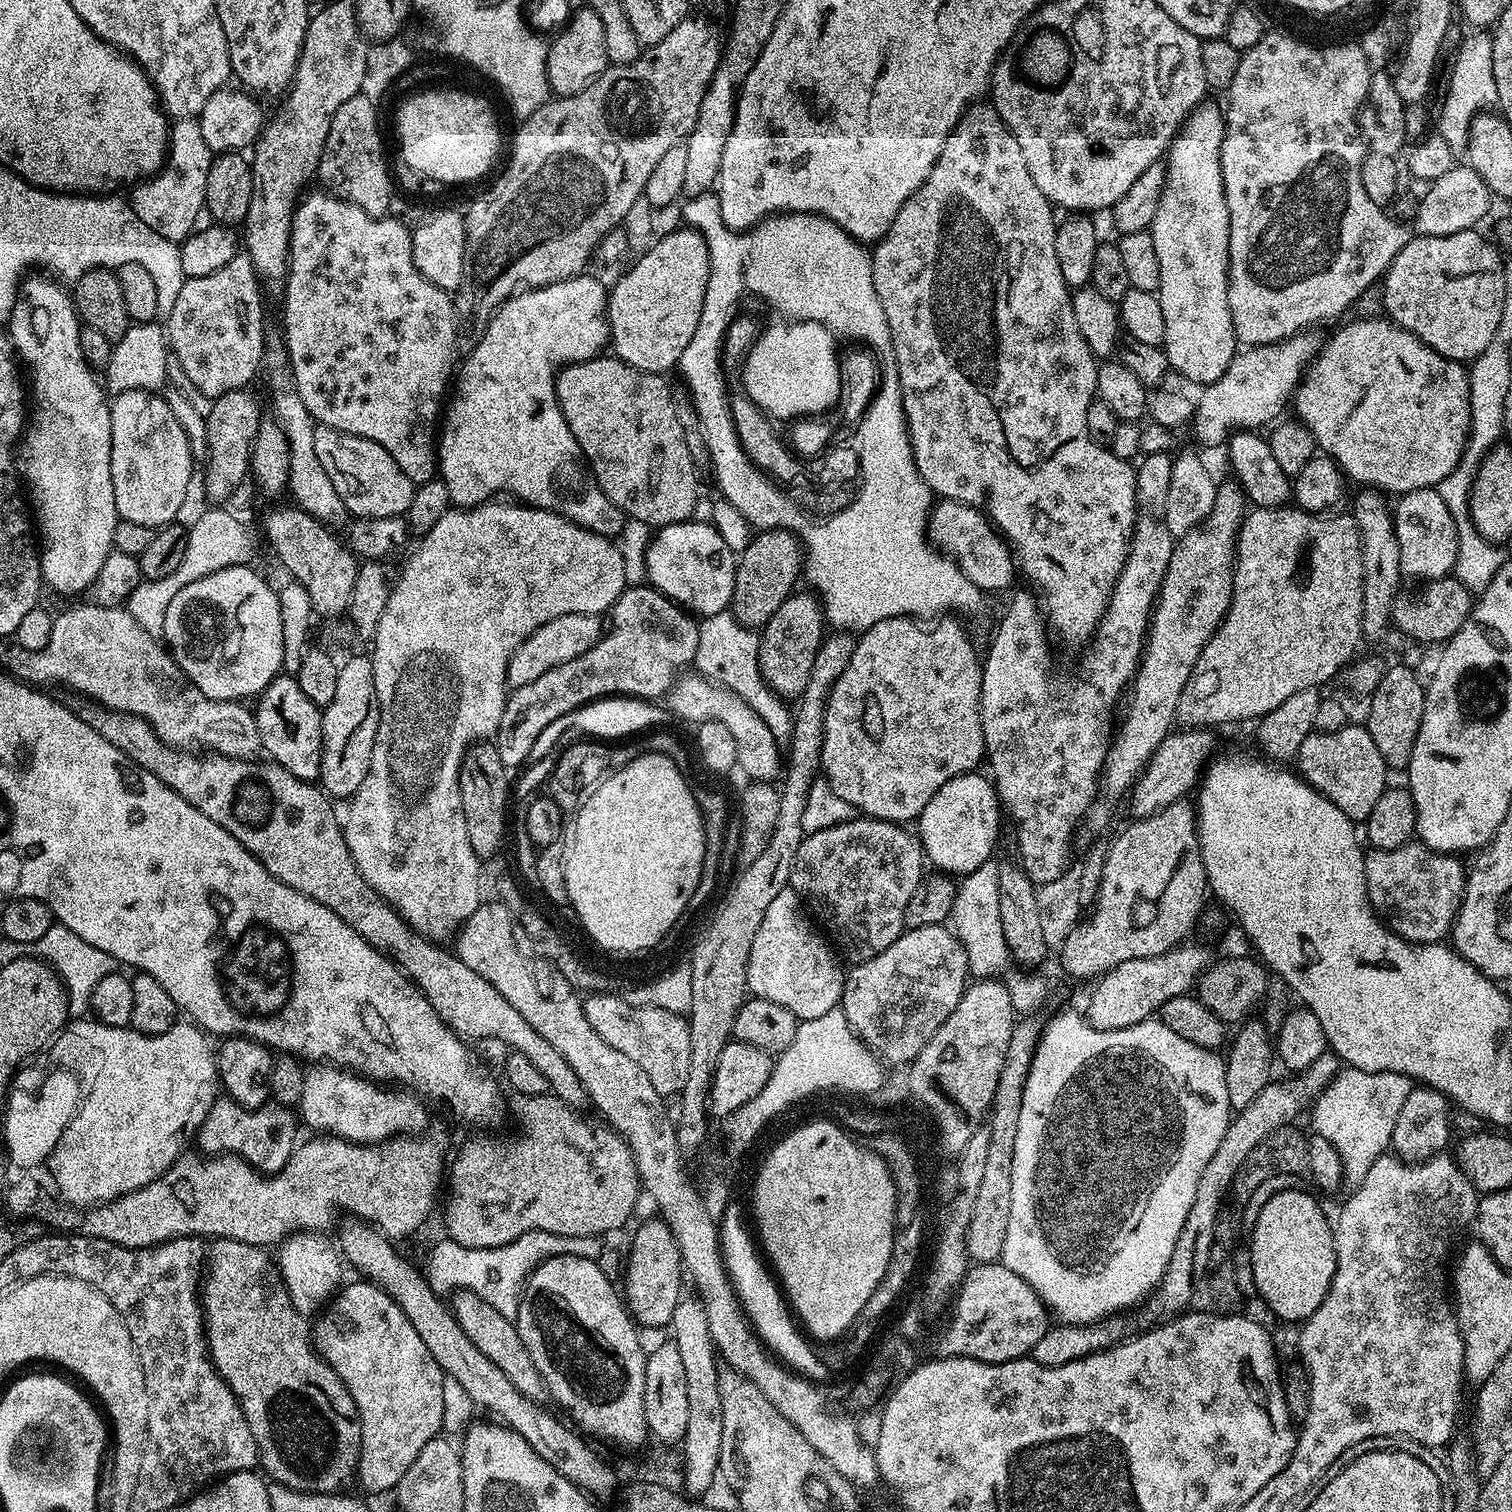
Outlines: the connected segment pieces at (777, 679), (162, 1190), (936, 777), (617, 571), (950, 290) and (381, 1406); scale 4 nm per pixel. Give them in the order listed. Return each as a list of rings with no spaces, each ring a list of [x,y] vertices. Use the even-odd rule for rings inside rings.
[[[811,591],[790,595],[768,619],[760,635],[758,662],[765,682],[788,702],[795,701],[810,682],[810,669],[814,666],[814,654],[826,635],[823,607]],[[812,595],[812,596],[811,596]],[[825,628],[825,629],[824,629]]]
[[[316,1134],[311,1137],[313,1140],[293,1148],[286,1166],[275,1174],[257,1172],[241,1156],[221,1154],[205,1158],[188,1150],[168,1167],[166,1178],[87,1209],[79,1231],[123,1248],[152,1248],[179,1236],[199,1236],[237,1240],[267,1249],[268,1244],[279,1245],[296,1232],[323,1233],[328,1230],[324,1228],[335,1222],[341,1208],[349,1212],[349,1217],[379,1228],[389,1238],[412,1236],[427,1222],[436,1202],[436,1190],[446,1172],[443,1142],[436,1136],[424,1135],[405,1134],[373,1146],[343,1140],[341,1136]]]
[[[895,616],[894,618],[886,618],[882,622],[874,622],[869,628],[863,629],[859,633],[856,645],[854,646],[854,654],[850,658],[850,666],[846,666],[846,670],[842,670],[842,678],[838,678],[838,682],[832,687],[831,694],[828,695],[826,702],[826,712],[824,714],[824,737],[822,738],[822,754],[820,755],[820,767],[822,769],[823,779],[828,782],[834,793],[838,794],[839,798],[848,802],[850,806],[855,808],[857,813],[863,814],[865,817],[874,820],[891,820],[893,822],[908,822],[904,820],[915,821],[926,806],[926,802],[930,802],[930,798],[934,798],[934,794],[938,794],[938,790],[942,790],[942,786],[946,786],[946,782],[950,782],[950,778],[958,778],[966,775],[967,772],[975,772],[981,766],[985,759],[986,753],[984,750],[984,735],[982,734],[982,718],[980,717],[980,687],[982,686],[982,656],[978,651],[976,653],[976,644],[968,637],[968,632],[959,624],[959,619],[956,618],[940,618],[935,621],[936,624],[932,628],[932,632],[928,628],[923,628],[919,619],[911,616]]]
[[[489,502],[487,504],[476,504],[473,508],[449,507],[446,514],[442,514],[442,518],[438,518],[438,522],[429,532],[423,533],[420,545],[416,548],[416,553],[409,558],[404,564],[404,569],[400,572],[400,577],[395,577],[392,584],[392,592],[388,596],[386,602],[386,610],[382,610],[382,618],[378,618],[378,626],[370,637],[372,643],[372,652],[370,651],[370,659],[372,669],[374,670],[374,690],[378,698],[378,706],[380,707],[380,721],[378,722],[378,734],[374,738],[374,750],[370,754],[370,766],[366,770],[366,778],[362,778],[362,786],[358,786],[358,790],[351,796],[348,808],[348,817],[345,815],[342,820],[344,829],[344,837],[346,838],[346,846],[350,850],[350,854],[354,858],[354,866],[358,866],[358,874],[362,874],[362,878],[366,878],[369,886],[379,894],[380,897],[391,906],[395,912],[408,923],[414,931],[422,936],[427,936],[433,941],[443,941],[443,936],[451,937],[453,933],[459,929],[465,920],[470,918],[470,914],[474,914],[474,910],[478,910],[482,903],[480,897],[480,866],[482,860],[476,856],[471,848],[470,837],[466,832],[466,821],[463,817],[462,798],[459,792],[459,770],[460,764],[463,762],[463,756],[468,748],[477,742],[487,741],[489,738],[495,737],[497,730],[500,729],[502,722],[502,710],[506,699],[506,689],[508,688],[508,667],[510,666],[510,658],[514,654],[514,650],[518,650],[518,646],[522,646],[522,642],[526,642],[526,638],[530,638],[530,634],[534,634],[534,630],[538,630],[538,626],[542,626],[546,622],[550,622],[550,618],[562,618],[562,614],[594,614],[601,615],[607,613],[615,604],[619,596],[625,595],[626,592],[626,570],[624,569],[624,556],[620,552],[619,547],[609,537],[599,536],[597,532],[586,530],[580,524],[574,523],[573,520],[567,520],[565,516],[559,516],[553,512],[547,512],[541,508],[530,508],[519,502],[508,502],[512,504],[496,504],[500,502]]]
[[[977,102],[969,107],[960,123],[957,124],[955,131],[948,136],[948,142],[938,158],[938,162],[932,167],[926,182],[905,202],[885,236],[881,240],[875,241],[870,255],[872,257],[874,290],[878,294],[878,302],[882,302],[882,310],[886,310],[886,322],[890,326],[892,353],[896,359],[898,382],[902,390],[904,417],[908,423],[908,437],[912,440],[912,453],[916,459],[918,474],[922,474],[926,486],[937,497],[945,500],[957,500],[963,504],[979,508],[996,525],[996,531],[1008,541],[1019,571],[1020,568],[1024,571],[1025,578],[1033,584],[1031,587],[1038,593],[1038,600],[1046,617],[1047,627],[1054,633],[1055,639],[1057,636],[1064,644],[1081,644],[1081,646],[1084,646],[1096,635],[1096,627],[1100,624],[1101,618],[1104,617],[1104,611],[1108,609],[1114,586],[1122,574],[1124,563],[1128,560],[1128,548],[1132,545],[1132,531],[1136,528],[1136,468],[1129,461],[1116,457],[1105,445],[1096,444],[1094,438],[1090,438],[1090,434],[1086,430],[1086,410],[1090,410],[1092,401],[1097,399],[1096,370],[1098,361],[1095,354],[1090,350],[1090,346],[1086,346],[1086,338],[1082,338],[1082,330],[1078,330],[1078,322],[1074,319],[1074,306],[1072,305],[1070,289],[1068,283],[1062,278],[1062,270],[1058,266],[1058,250],[1054,250],[1058,220],[1052,217],[1052,212],[1054,213],[1054,206],[1048,201],[1046,194],[1042,194],[1042,190],[1038,190],[1034,178],[1030,178],[1030,170],[1026,170],[1026,158],[1022,158],[1022,146],[1018,146],[1018,138],[1014,138],[1014,134],[1010,134],[1010,130],[1001,122],[1000,115],[996,113],[995,108],[987,103]]]
[[[345,1283],[319,1313],[312,1346],[342,1378],[360,1411],[362,1446],[355,1479],[368,1492],[391,1493],[422,1446],[441,1435],[445,1375],[400,1305],[377,1284],[359,1283]]]

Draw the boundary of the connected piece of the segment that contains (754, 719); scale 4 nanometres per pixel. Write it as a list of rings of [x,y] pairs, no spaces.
[[[700,674],[688,675],[681,675],[666,697],[670,712],[672,707],[674,715],[681,716],[684,720],[692,720],[693,725],[700,724],[704,720],[722,722],[722,726],[727,726],[734,738],[734,746],[738,750],[736,763],[739,771],[744,771],[748,775],[747,779],[752,782],[775,781],[775,776],[777,775],[777,779],[782,772],[781,745],[770,732],[770,727],[766,726],[766,722],[735,692]]]

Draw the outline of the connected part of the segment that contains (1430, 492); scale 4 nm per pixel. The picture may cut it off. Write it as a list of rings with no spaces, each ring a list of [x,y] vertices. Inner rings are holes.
[[[1435,488],[1410,490],[1399,497],[1392,512],[1392,525],[1398,538],[1400,571],[1405,577],[1413,576],[1423,582],[1445,579],[1456,567],[1458,554],[1458,530],[1454,526],[1454,514],[1442,502],[1442,494]]]

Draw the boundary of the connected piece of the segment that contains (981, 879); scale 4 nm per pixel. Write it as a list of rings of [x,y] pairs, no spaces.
[[[995,859],[987,860],[978,870],[967,872],[957,885],[952,904],[951,927],[962,942],[968,958],[968,971],[976,980],[999,977],[1010,965],[1002,914],[998,911],[998,870]]]

